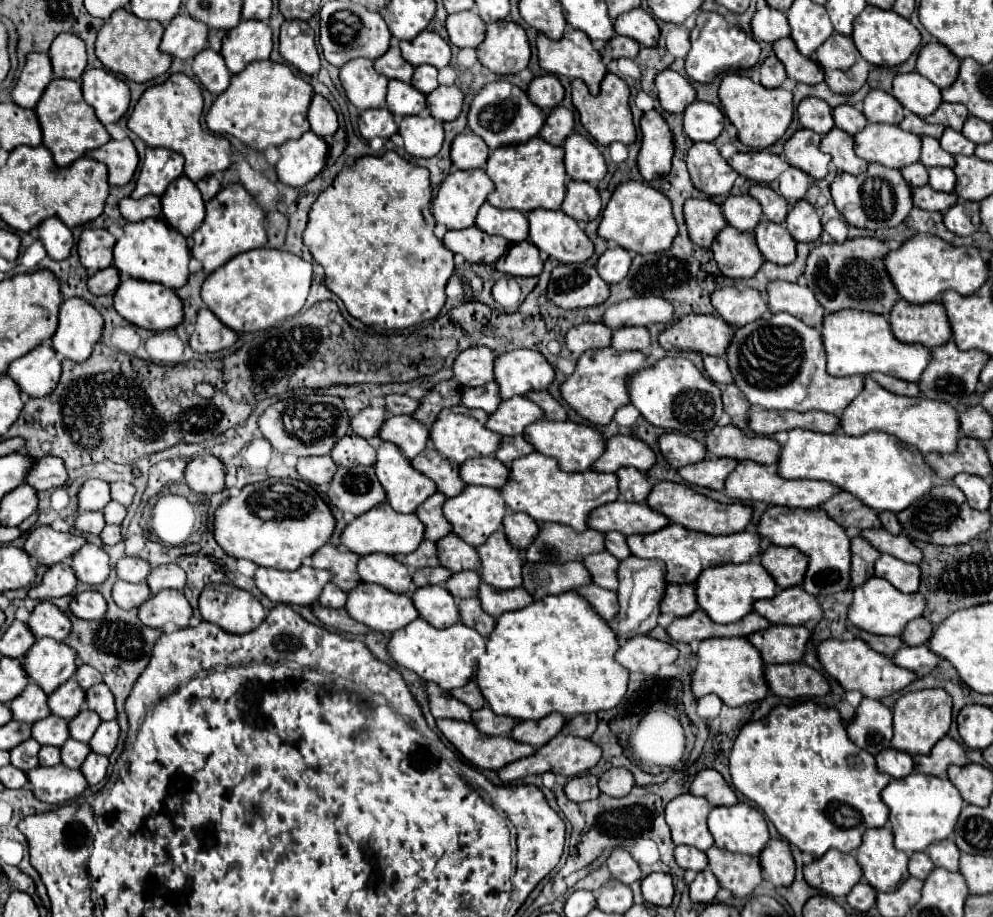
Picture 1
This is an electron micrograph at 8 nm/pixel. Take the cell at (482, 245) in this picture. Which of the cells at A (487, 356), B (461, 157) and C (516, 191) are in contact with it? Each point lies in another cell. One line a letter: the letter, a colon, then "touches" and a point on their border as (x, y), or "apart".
A: apart
B: apart
C: apart

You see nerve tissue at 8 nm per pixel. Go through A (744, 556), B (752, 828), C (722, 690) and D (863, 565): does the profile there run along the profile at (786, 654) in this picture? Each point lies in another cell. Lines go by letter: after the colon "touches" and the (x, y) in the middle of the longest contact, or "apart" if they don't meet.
A: apart
B: apart
C: touches (757, 648)
D: apart

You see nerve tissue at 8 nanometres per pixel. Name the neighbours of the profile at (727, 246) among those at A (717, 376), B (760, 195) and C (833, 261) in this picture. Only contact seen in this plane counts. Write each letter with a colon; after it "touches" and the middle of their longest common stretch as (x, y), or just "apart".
A: apart
B: apart
C: apart

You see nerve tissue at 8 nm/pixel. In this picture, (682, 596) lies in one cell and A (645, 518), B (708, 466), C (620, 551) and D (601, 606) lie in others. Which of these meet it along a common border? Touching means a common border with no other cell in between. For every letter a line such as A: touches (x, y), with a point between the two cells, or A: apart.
A: apart
B: apart
C: apart
D: apart

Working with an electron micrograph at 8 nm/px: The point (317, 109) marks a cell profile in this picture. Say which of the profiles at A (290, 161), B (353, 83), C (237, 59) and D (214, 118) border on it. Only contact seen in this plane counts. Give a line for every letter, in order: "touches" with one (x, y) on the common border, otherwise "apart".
A: touches (317, 134)
B: apart
C: apart
D: touches (307, 111)

